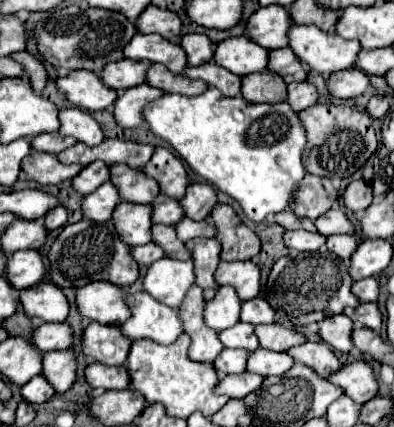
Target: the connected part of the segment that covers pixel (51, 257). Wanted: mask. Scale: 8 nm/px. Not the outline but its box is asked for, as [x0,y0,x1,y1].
[48,218,138,288]

